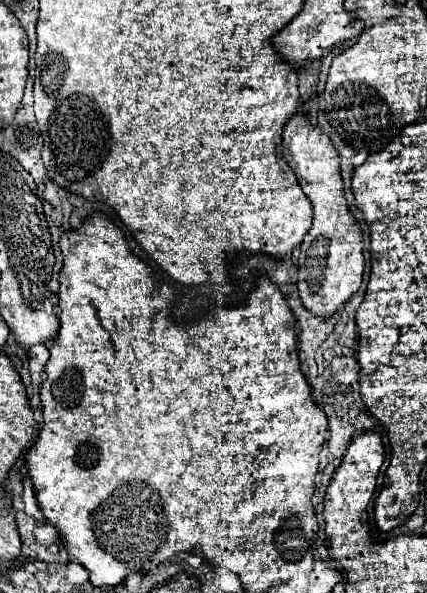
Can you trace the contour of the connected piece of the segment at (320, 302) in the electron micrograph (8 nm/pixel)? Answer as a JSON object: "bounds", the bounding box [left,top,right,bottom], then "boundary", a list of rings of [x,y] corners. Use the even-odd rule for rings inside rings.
{"bounds":[282,111,364,317],"boundary":[[[296,111],[284,125],[282,151],[284,159],[296,173],[300,187],[314,205],[314,221],[300,245],[298,257],[298,289],[302,303],[314,313],[330,317],[338,307],[358,291],[364,273],[362,229],[344,197],[344,183],[340,175],[340,157],[330,137],[308,121],[304,111]]]}

